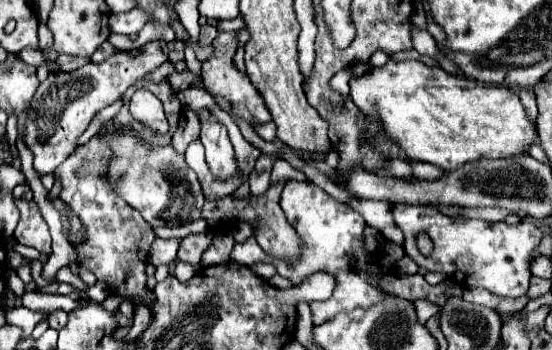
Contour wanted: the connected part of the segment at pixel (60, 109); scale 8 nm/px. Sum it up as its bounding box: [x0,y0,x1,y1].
[23,41,167,173]

